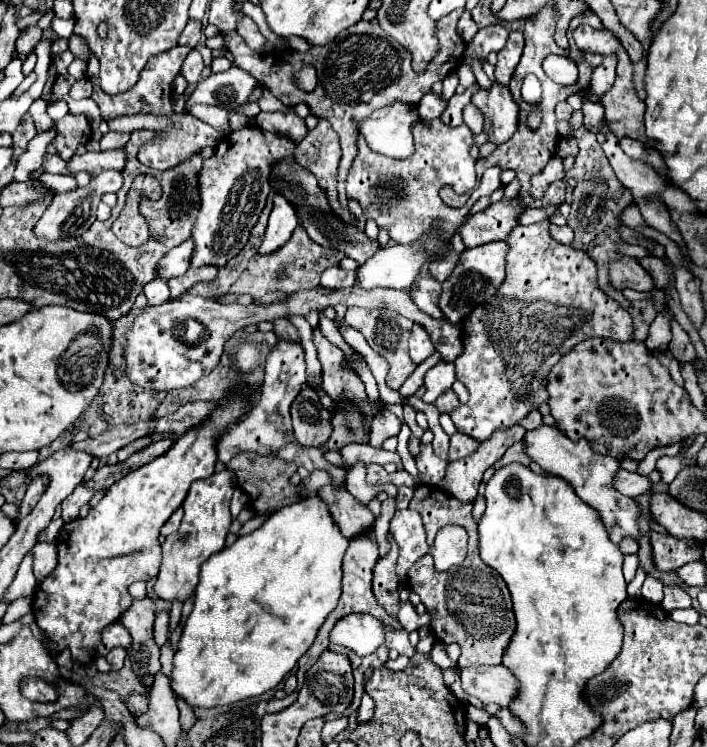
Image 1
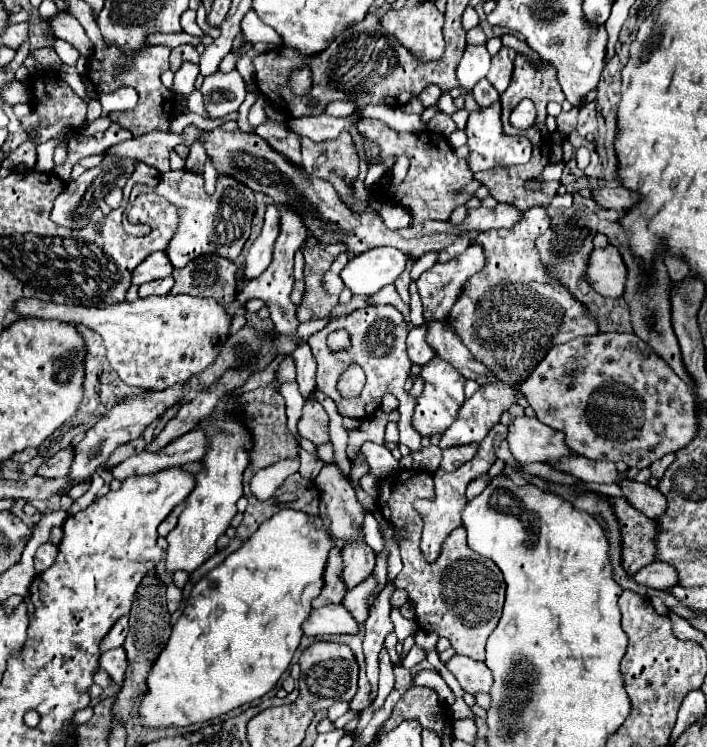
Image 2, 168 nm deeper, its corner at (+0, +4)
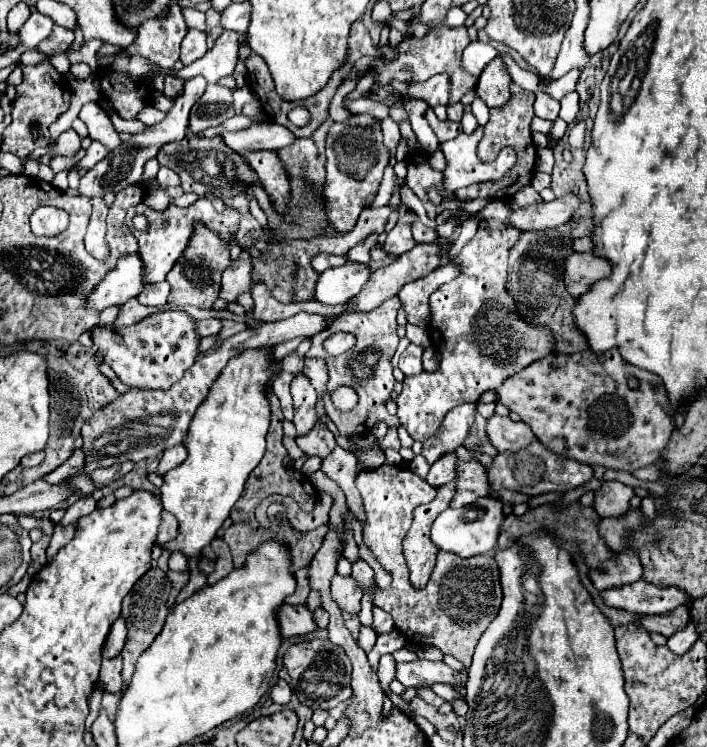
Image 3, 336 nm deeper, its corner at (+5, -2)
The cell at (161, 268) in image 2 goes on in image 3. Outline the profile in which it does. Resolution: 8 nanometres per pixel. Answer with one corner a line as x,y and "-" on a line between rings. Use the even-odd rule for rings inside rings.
121,256
117,262
117,268
101,280
101,284
85,296
85,308
101,312
107,306
115,304
125,304
129,298
139,296
143,290
143,262
141,258
135,256

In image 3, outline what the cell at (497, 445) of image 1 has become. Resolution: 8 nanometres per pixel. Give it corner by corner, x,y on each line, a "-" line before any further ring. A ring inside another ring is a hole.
449,482
441,488
437,488
437,496
433,502
423,504
415,510
413,524
403,540
403,556
409,568
409,582
413,588
425,588
439,548
429,540
429,530
433,526
433,520
449,508
449,502
455,494
455,482

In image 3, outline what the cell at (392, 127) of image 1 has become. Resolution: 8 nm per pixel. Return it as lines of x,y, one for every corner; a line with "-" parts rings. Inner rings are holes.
263,122
241,132
221,132
221,138
237,154
253,150
279,150
295,140
293,132
275,122

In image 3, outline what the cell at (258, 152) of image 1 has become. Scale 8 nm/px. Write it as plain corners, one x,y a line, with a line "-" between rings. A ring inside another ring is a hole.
199,198
195,204
191,204
189,208
177,208
177,206
169,206
165,212
157,212
157,210
151,210
147,208
145,204
137,204
133,208
129,208
126,213
126,224
133,224
133,216
135,214
143,214
147,220
149,220
149,226
147,230
135,230
135,226
131,226
133,230
133,236
137,238
139,242
139,256
141,256
141,262
145,264
145,282
147,284
153,284
153,282
161,282
165,280
167,272
173,268
173,264
177,262
177,258
181,256
181,252
187,248
187,242
189,242
189,236
193,234
193,222
205,222
207,228
215,230
227,246
231,246
231,234
237,232
237,226
239,226
239,212
233,210
233,208
225,208
225,212
215,212
213,210
213,204
207,200
207,198
-
163,222
167,222
167,228
163,228

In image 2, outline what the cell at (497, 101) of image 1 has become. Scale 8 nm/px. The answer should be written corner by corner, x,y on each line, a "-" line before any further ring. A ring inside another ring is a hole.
500,100
494,102
492,106
486,108
478,108
474,112
470,112
468,124
466,124
466,136
468,136
468,146
470,146
470,156
468,156
468,164
472,172
480,172
480,170
488,170
494,166
514,166
514,164
526,164
530,160
532,154
532,146
530,140
522,134
522,136
510,136
502,130
502,104

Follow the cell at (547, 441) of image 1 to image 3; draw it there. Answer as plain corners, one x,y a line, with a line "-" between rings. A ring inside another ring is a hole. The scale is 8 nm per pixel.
493,414
487,420
485,430
487,430
489,442
499,452
505,452
505,450
517,452
535,438
531,428
525,422
513,422
509,416
497,416
497,414

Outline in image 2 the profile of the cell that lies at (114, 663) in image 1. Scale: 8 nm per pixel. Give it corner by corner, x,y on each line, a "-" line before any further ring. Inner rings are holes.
114,648
108,650
100,656
100,666
110,674
112,680
122,682
126,674
126,650
124,648

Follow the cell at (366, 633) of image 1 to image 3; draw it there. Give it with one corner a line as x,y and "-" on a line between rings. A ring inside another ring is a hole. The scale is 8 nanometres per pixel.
281,604
281,608
277,608
277,624
283,638
303,636
317,628
317,624
313,622
313,614
305,606
291,604

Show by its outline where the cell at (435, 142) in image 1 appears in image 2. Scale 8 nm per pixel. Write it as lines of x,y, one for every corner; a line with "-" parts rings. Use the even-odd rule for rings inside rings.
360,120
358,132
374,142
380,148
380,160
376,164
384,164
388,156
408,156
410,158
410,170
406,178
396,186
388,184
386,194
402,208
408,210
412,216
412,222
426,222
426,220
448,220
456,206
466,204
470,198
474,198
476,190
482,186
474,180
474,174
470,166
466,166
464,158
458,158
454,154
454,148
444,136
438,136
434,132
414,132
414,134
402,134
392,130
382,120

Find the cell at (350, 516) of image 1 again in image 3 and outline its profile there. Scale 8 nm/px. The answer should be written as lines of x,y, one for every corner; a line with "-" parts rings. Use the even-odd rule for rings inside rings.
335,574
333,580
331,580
331,596
343,612
359,614
359,610
361,610
361,590
357,588
357,584
351,576
343,578
343,576

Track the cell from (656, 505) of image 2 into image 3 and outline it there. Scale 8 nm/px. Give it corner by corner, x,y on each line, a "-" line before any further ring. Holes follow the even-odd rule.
603,482
603,486
595,490
593,508
601,518
621,516
629,510
629,498
633,498
633,488
621,482

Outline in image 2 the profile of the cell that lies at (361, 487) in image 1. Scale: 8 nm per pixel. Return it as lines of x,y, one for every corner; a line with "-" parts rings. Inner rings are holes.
370,510
364,512
364,536
366,536
368,546
370,546
376,554
380,554
380,550
382,550
382,538
380,538
378,524
376,524
376,520
374,520
374,516
372,516

